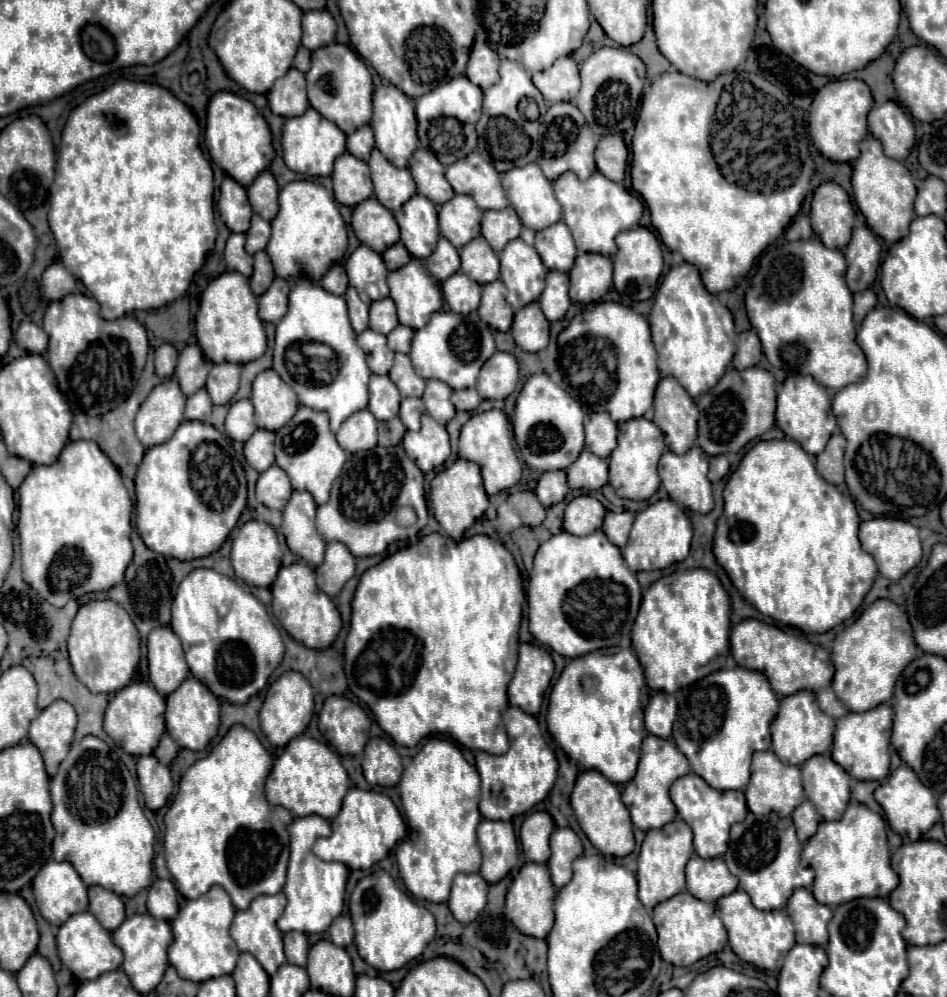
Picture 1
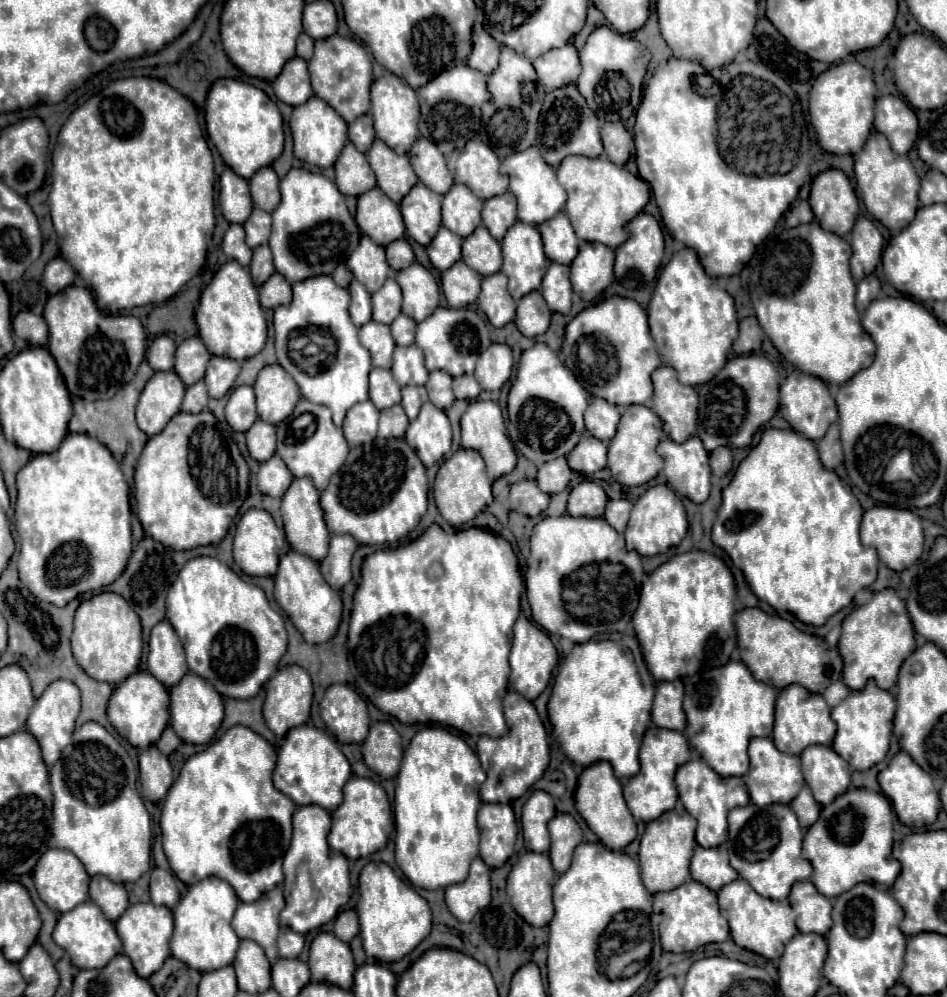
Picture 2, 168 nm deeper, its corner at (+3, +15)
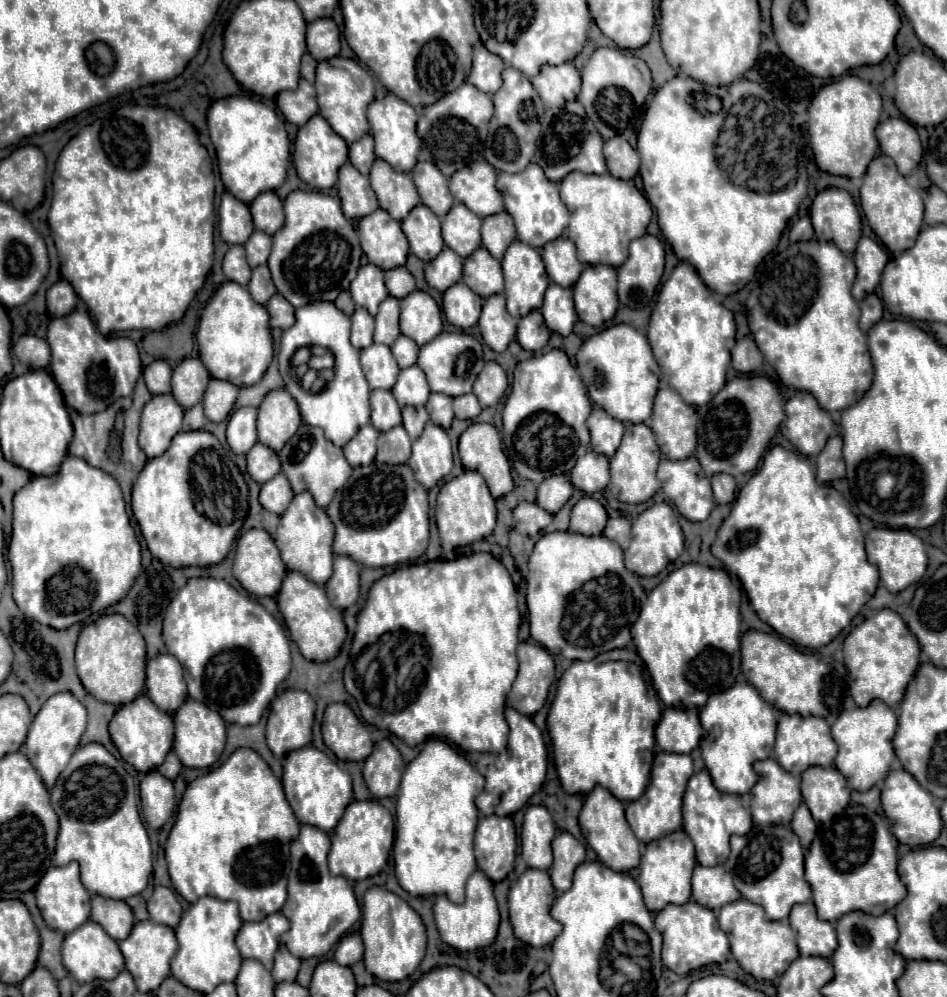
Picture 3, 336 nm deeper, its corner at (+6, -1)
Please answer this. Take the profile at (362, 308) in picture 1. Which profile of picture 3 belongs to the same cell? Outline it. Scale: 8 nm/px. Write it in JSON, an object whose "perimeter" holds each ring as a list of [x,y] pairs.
{"perimeter":[[[356,308],[352,314],[352,346],[356,350],[364,350],[372,344],[374,334],[374,318],[366,308]]]}

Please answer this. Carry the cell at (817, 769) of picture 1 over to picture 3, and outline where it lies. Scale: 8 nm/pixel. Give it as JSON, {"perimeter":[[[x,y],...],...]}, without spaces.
{"perimeter":[[[812,766],[802,774],[802,798],[816,822],[840,814],[850,802],[850,788],[836,768]]]}

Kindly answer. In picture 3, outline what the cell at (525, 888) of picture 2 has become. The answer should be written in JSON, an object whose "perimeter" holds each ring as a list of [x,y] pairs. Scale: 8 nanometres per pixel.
{"perimeter":[[[528,868],[512,886],[508,892],[508,910],[510,910],[510,924],[514,928],[514,934],[518,940],[540,948],[550,946],[554,938],[562,932],[560,924],[550,916],[550,906],[556,898],[556,890],[550,882],[550,874],[546,870],[534,870]]]}

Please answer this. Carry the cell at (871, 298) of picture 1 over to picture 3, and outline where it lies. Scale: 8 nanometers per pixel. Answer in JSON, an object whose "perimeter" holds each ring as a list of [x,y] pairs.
{"perimeter":[[[872,294],[872,296],[866,296],[862,302],[860,302],[860,310],[862,310],[862,316],[860,316],[860,330],[862,332],[868,332],[880,318],[882,318],[882,300]]]}

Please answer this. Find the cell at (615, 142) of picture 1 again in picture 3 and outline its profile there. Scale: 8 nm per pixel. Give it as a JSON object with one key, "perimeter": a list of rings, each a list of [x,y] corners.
{"perimeter":[[[614,136],[612,140],[606,140],[604,158],[608,164],[608,172],[620,180],[634,178],[640,168],[638,152],[622,136]]]}

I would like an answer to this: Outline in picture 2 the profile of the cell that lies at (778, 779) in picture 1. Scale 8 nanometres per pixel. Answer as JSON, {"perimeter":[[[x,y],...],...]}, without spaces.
{"perimeter":[[[753,738],[749,742],[749,758],[751,758],[751,768],[745,776],[745,784],[753,804],[759,806],[767,806],[775,802],[789,804],[803,788],[803,772],[801,772],[799,756],[779,752],[771,738]]]}

